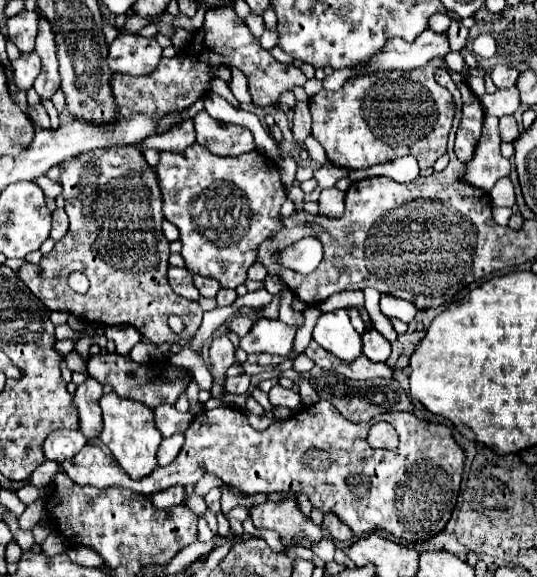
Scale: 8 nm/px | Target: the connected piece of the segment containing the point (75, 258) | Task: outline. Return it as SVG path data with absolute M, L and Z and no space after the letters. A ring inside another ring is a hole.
M129 145L119 149L95 149L81 159L67 159L61 163L61 179L63 199L65 199L65 213L69 215L69 231L67 235L55 243L53 251L41 259L39 265L25 263L17 275L19 279L47 305L49 311L65 311L71 315L81 317L87 325L135 325L141 335L153 343L175 343L183 337L195 335L201 325L203 309L197 301L189 301L173 293L167 283L167 269L169 269L169 241L161 231L163 211L161 211L161 191L157 183L157 173L145 163L141 153L135 153ZM71 271L81 271L87 275L91 287L85 295L77 295L69 289L67 277ZM189 307L195 317L183 319L185 329L181 333L173 333L167 319L171 315L183 317L183 309Z

